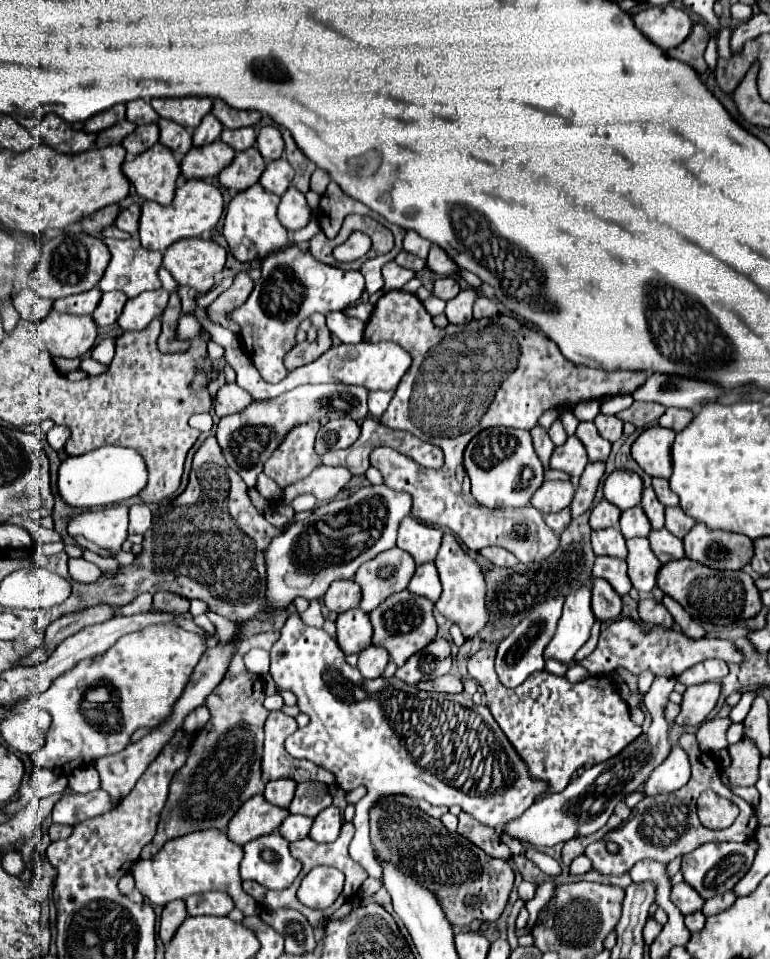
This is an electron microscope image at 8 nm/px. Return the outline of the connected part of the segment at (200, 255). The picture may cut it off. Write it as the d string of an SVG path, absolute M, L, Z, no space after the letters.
M194 237L172 243L164 253L162 265L180 285L208 293L224 269L224 261L226 251L218 243Z

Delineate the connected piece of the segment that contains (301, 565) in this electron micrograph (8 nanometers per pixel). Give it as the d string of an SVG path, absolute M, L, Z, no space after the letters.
M368 485L350 495L348 499L334 499L318 509L312 511L312 515L304 521L296 521L288 525L286 531L276 535L270 541L270 547L266 549L266 613L268 615L282 615L288 611L288 607L294 603L296 597L304 599L320 599L324 597L326 589L336 579L352 579L358 567L370 559L374 559L378 553L392 549L396 545L396 531L400 521L410 515L410 495L398 493L388 489L386 485Z

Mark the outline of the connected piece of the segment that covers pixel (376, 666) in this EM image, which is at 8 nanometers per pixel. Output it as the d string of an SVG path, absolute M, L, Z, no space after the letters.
M370 645L358 655L358 669L364 675L364 679L378 679L382 677L386 665L388 665L388 651L384 647L374 647Z

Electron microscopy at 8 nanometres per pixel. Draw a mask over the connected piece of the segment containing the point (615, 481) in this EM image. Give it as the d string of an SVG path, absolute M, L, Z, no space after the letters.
M614 471L604 481L604 497L618 509L636 507L642 499L642 479L634 471Z

